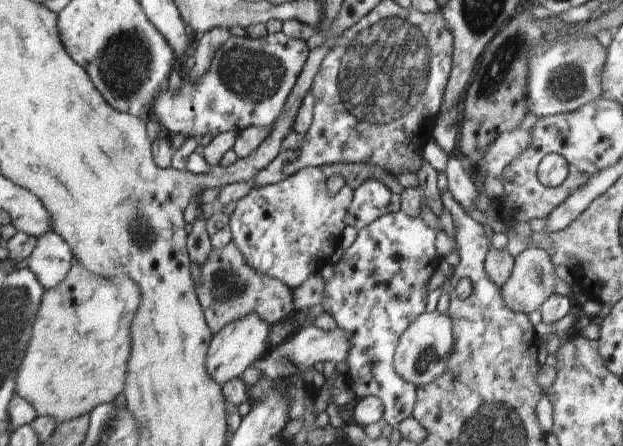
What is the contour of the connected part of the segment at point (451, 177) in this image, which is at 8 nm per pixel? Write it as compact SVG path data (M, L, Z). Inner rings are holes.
M456 153L449 155L443 171L447 176L447 190L452 193L452 196L468 214L475 215L474 202L478 192L468 171L456 157Z

